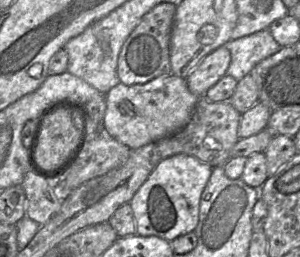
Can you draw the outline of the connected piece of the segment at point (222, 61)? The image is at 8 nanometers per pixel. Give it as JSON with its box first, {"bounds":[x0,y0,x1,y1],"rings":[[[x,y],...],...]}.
{"bounds":[186,46,230,98],"rings":[[[224,46],[214,50],[192,70],[186,78],[189,91],[201,98],[222,77],[230,64],[230,52]]]}

